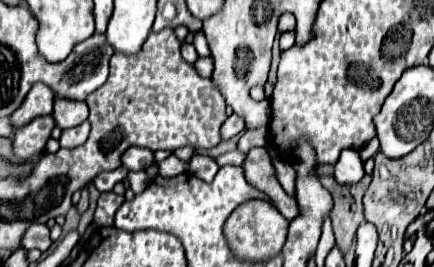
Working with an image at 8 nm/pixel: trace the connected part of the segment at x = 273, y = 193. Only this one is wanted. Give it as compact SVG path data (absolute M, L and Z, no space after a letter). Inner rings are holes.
M256 147L256 149L250 149L244 165L244 175L246 175L246 181L260 193L268 195L270 201L276 205L276 209L288 219L292 221L296 215L298 215L298 205L296 205L296 199L286 195L286 191L282 189L278 177L276 177L276 169L272 165L272 159L268 155L268 149L266 147Z

